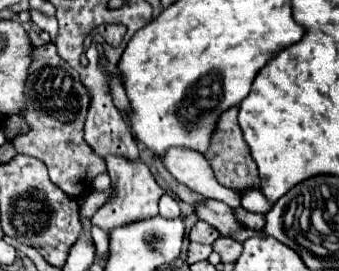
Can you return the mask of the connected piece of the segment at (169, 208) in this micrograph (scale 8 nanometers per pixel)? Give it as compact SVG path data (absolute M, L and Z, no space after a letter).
M165 193L165 195L159 199L159 213L161 213L163 217L169 217L169 219L179 217L179 205L177 205L177 201L175 201L173 195Z

